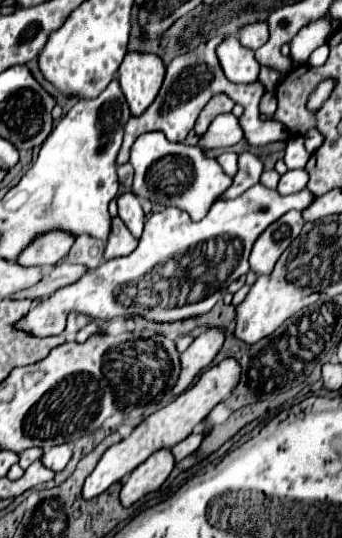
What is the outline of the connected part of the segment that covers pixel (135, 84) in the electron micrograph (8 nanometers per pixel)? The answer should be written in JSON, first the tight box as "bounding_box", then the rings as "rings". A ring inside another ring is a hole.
{"bounding_box":[118,53,164,115],"rings":[[[126,53],[120,69],[118,81],[132,115],[144,113],[144,109],[156,99],[156,93],[164,81],[164,63],[152,53]]]}

